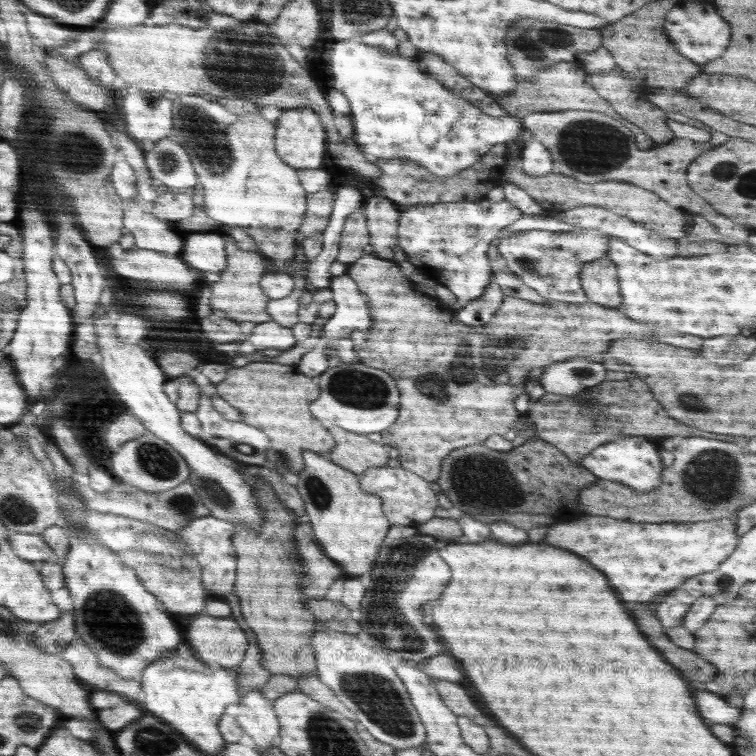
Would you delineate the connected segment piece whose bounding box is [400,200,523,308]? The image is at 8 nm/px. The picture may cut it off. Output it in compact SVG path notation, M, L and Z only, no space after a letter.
M479 200L412 206L400 214L400 246L406 258L410 258L408 262L434 282L446 286L458 298L456 308L462 308L466 302L480 298L484 294L482 290L494 281L490 259L486 258L489 246L498 240L504 227L522 215L523 212L508 200L497 204Z

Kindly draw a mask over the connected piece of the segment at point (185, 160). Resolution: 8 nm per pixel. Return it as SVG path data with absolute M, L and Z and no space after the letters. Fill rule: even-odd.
M174 135L159 140L150 152L146 152L146 166L157 183L178 192L194 189L198 178L186 150L180 148Z

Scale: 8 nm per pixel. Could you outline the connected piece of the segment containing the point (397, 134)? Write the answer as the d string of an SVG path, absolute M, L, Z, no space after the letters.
M359 37L336 42L331 50L330 68L334 76L331 82L349 100L349 115L354 122L353 139L359 148L376 158L404 158L418 162L436 176L454 176L476 164L495 144L517 140L517 134L524 128L522 119L508 114L490 117L467 100L458 98L430 73L426 73L417 58L408 59L396 51L386 52L384 49L366 46Z

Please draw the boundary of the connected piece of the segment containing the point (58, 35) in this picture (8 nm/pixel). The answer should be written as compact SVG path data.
M28 8L24 12L24 16L26 16L30 36L34 36L34 40L38 38L36 41L42 42L48 48L60 48L80 34L80 30L76 26L70 26L70 28L60 26L60 24L52 22L50 18L44 18L44 16L28 10Z

